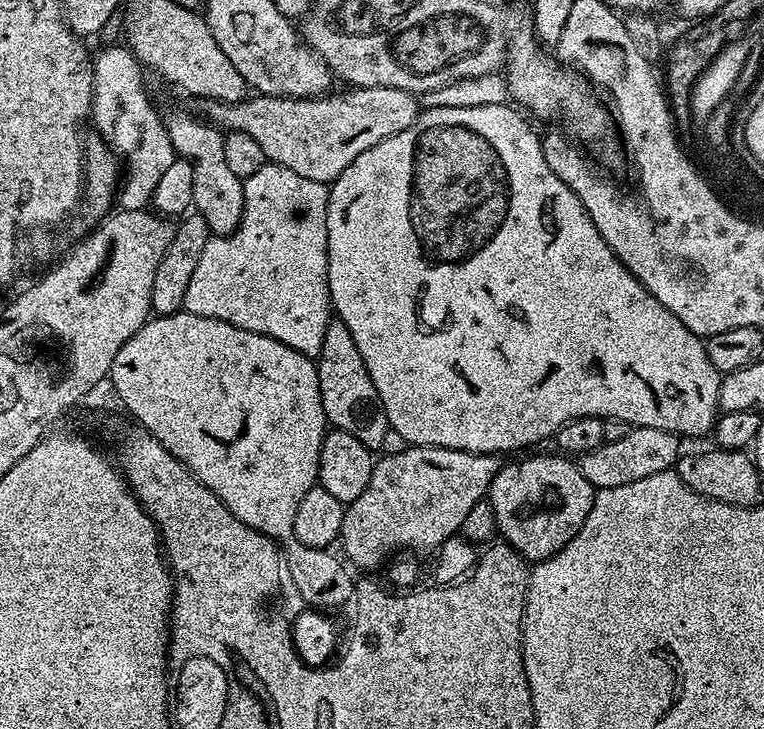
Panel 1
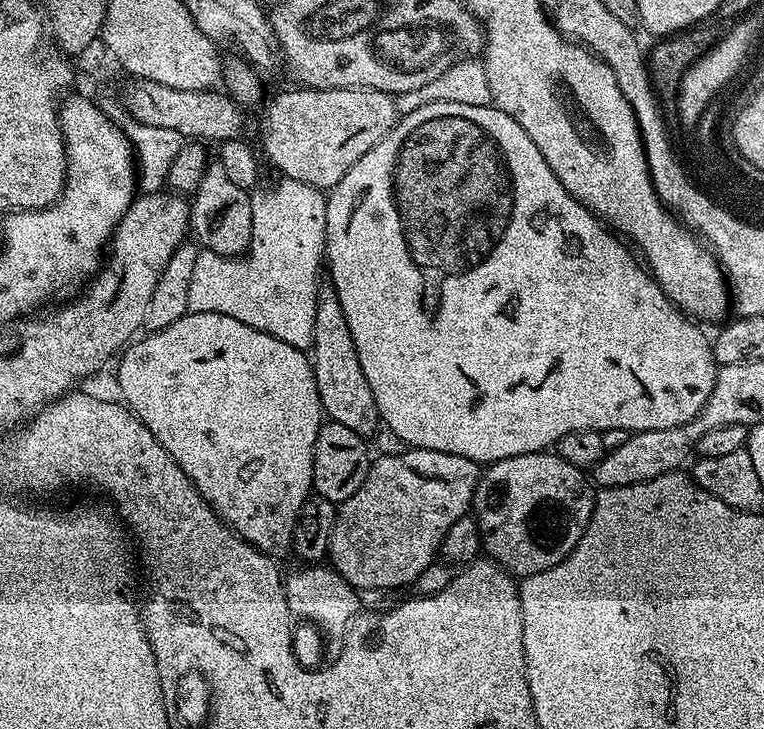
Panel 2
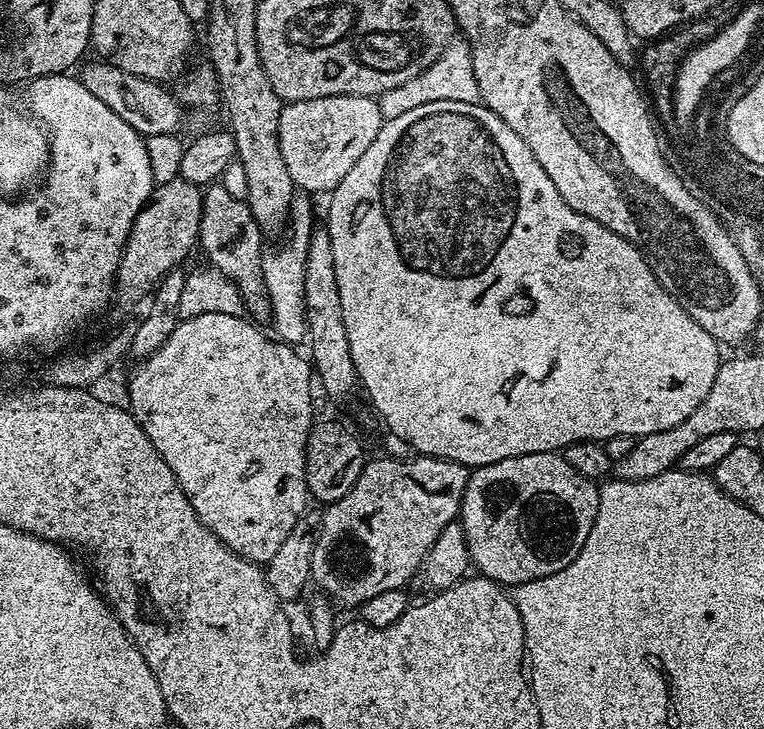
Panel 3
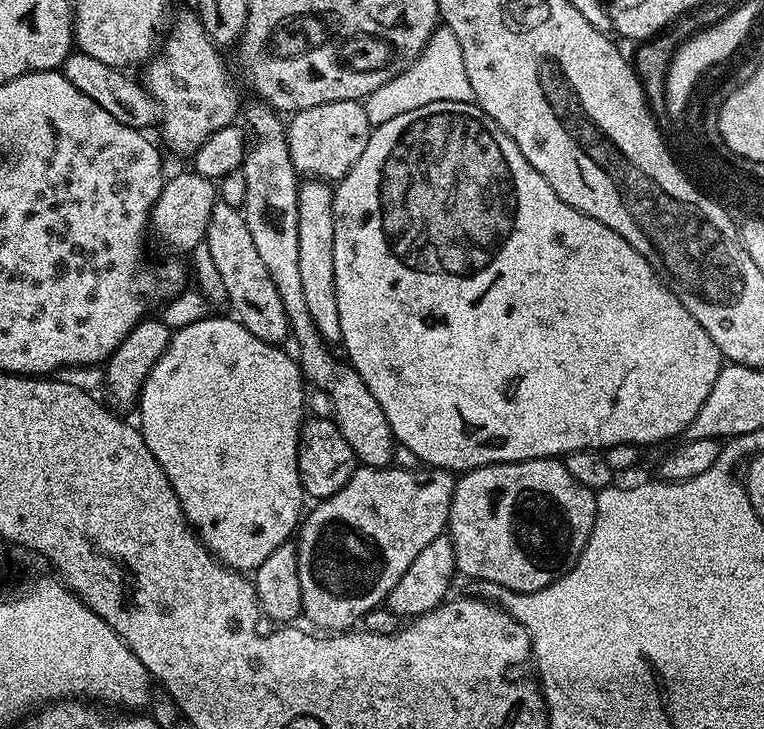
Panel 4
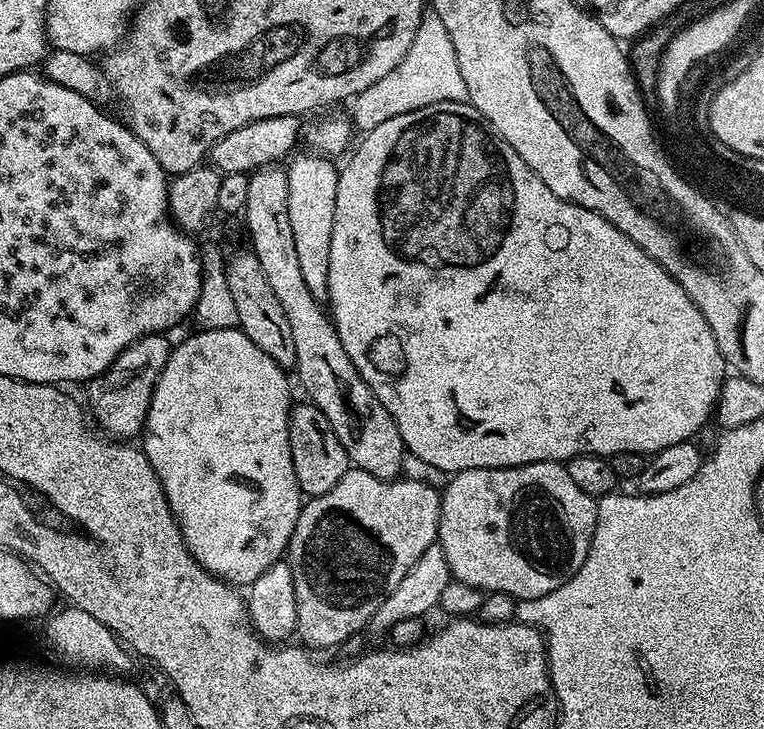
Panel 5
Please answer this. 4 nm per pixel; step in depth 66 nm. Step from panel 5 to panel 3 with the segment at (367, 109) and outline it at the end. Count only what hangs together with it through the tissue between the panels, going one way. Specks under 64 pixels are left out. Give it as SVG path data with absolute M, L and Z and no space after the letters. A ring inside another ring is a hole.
M453 39L452 43L444 48L444 53L424 72L410 78L410 82L402 82L402 86L394 86L394 90L386 90L378 97L380 113L385 120L393 120L418 106L426 106L426 102L481 103L478 78L474 76L472 51L463 39Z

